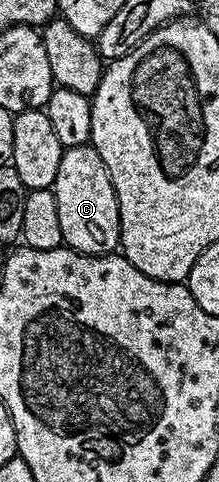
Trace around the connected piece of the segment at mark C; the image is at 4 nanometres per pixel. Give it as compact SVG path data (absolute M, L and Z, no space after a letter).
M92 143L62 151L59 174L52 186L55 206L59 206L59 230L66 248L73 248L88 256L104 256L118 251L121 242L119 206L107 166L95 151Z

